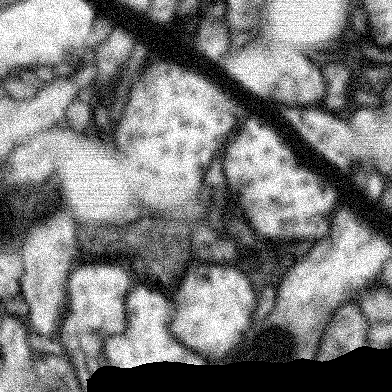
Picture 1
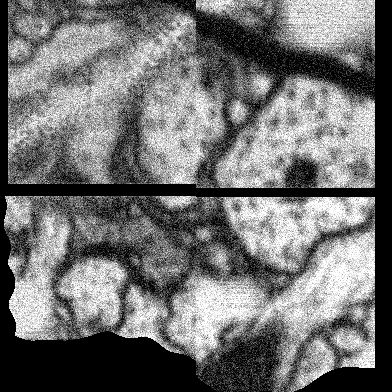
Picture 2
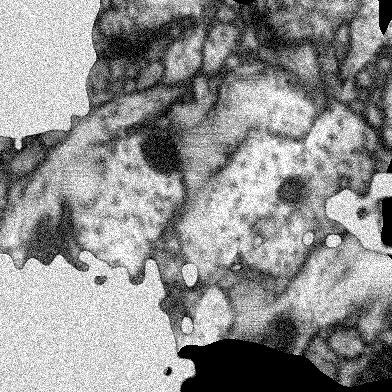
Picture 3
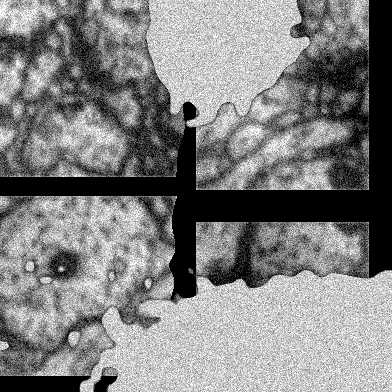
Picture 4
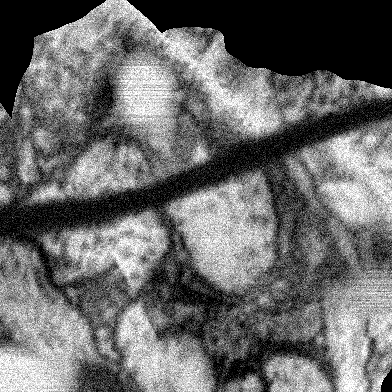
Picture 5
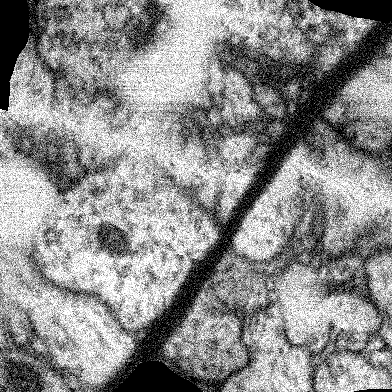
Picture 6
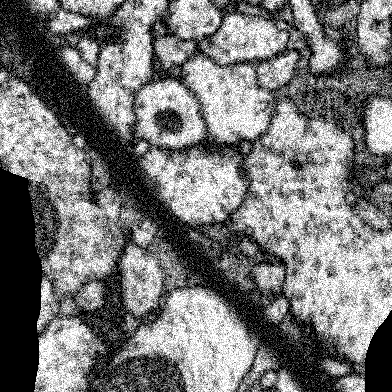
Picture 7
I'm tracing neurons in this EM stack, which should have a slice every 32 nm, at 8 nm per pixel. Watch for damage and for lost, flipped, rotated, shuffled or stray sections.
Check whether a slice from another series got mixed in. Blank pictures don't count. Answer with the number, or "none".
7

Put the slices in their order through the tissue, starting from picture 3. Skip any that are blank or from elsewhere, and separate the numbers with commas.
3, 4, 6, 2, 5, 1

